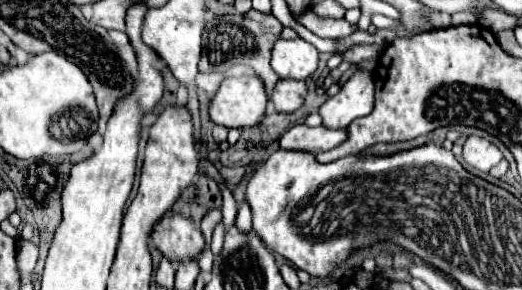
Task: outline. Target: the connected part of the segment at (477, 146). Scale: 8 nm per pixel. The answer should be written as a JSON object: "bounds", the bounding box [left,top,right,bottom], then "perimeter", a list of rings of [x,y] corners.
{"bounds":[462,135,502,173],"perimeter":[[[478,135],[468,137],[468,141],[464,143],[462,157],[468,165],[472,165],[474,169],[484,171],[484,173],[488,173],[494,165],[498,165],[502,161],[500,149]]]}

